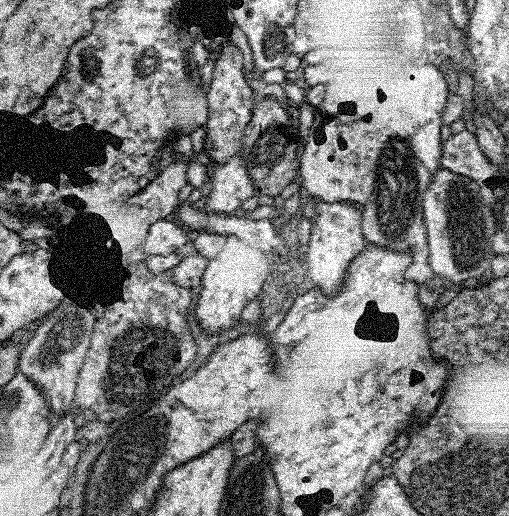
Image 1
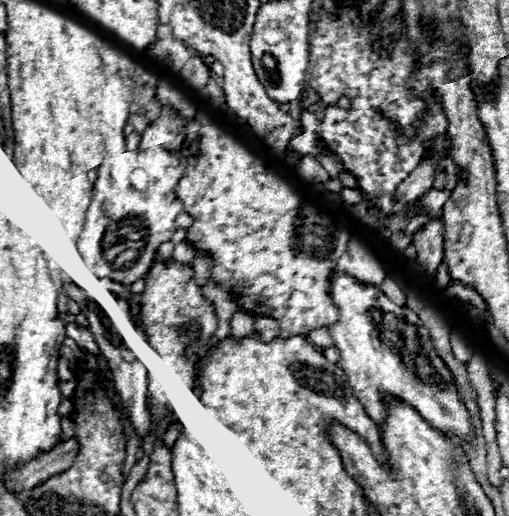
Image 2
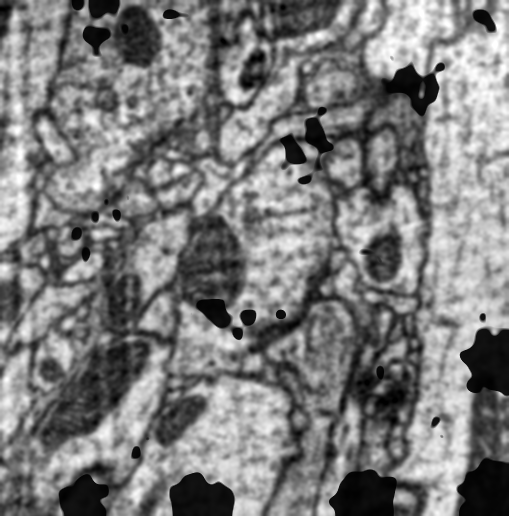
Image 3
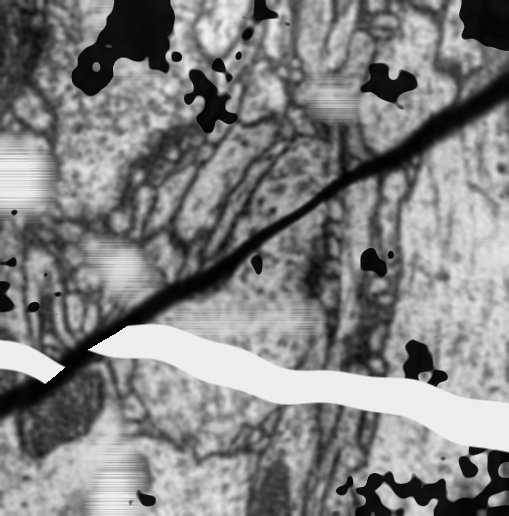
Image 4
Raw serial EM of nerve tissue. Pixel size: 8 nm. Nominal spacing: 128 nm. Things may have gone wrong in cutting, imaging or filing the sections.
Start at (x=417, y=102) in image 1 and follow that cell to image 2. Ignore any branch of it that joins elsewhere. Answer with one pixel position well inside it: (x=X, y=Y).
(x=133, y=180)

